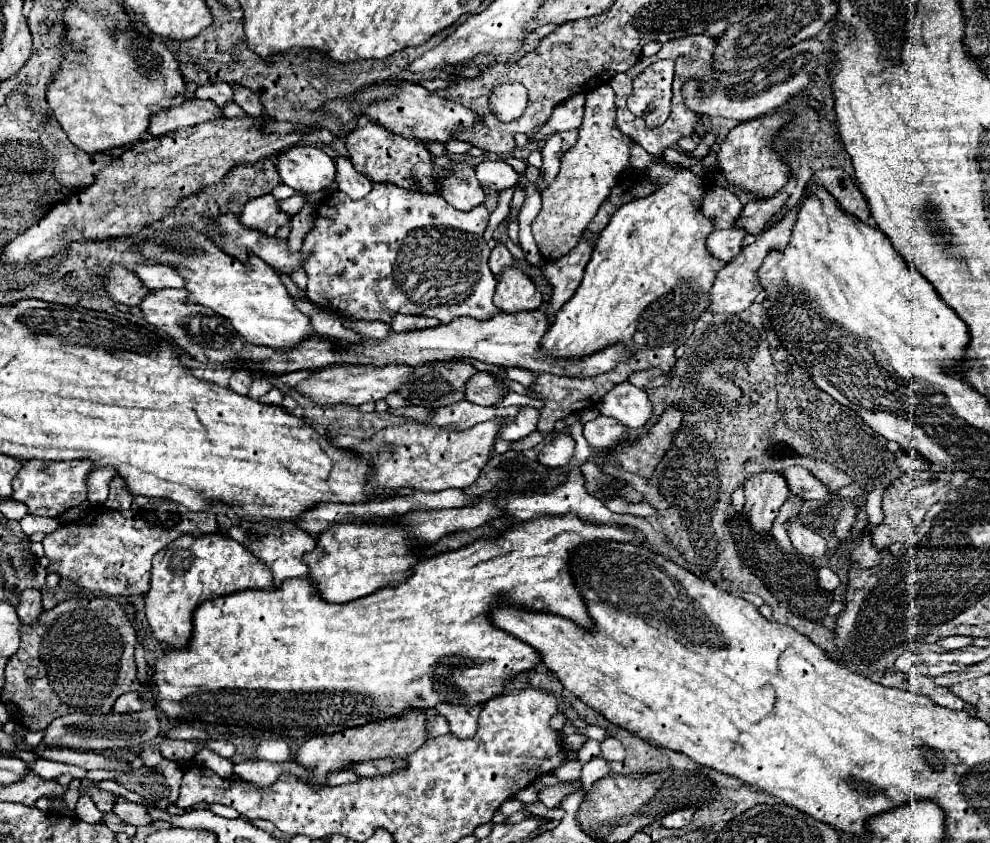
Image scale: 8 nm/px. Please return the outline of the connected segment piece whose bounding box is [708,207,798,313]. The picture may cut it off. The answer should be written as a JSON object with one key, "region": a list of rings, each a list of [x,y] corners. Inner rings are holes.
{"region":[[[794,207],[790,213],[786,213],[786,217],[780,223],[776,223],[768,231],[764,231],[752,245],[744,247],[730,263],[726,263],[716,273],[712,291],[708,291],[708,295],[710,295],[708,311],[712,311],[712,313],[740,313],[746,307],[750,307],[754,301],[760,299],[762,285],[756,279],[756,271],[762,265],[762,259],[764,259],[764,255],[768,255],[770,249],[782,249],[782,247],[786,247],[786,243],[790,241],[790,233],[792,233],[794,221],[796,221],[796,213],[798,213],[798,207]]]}

